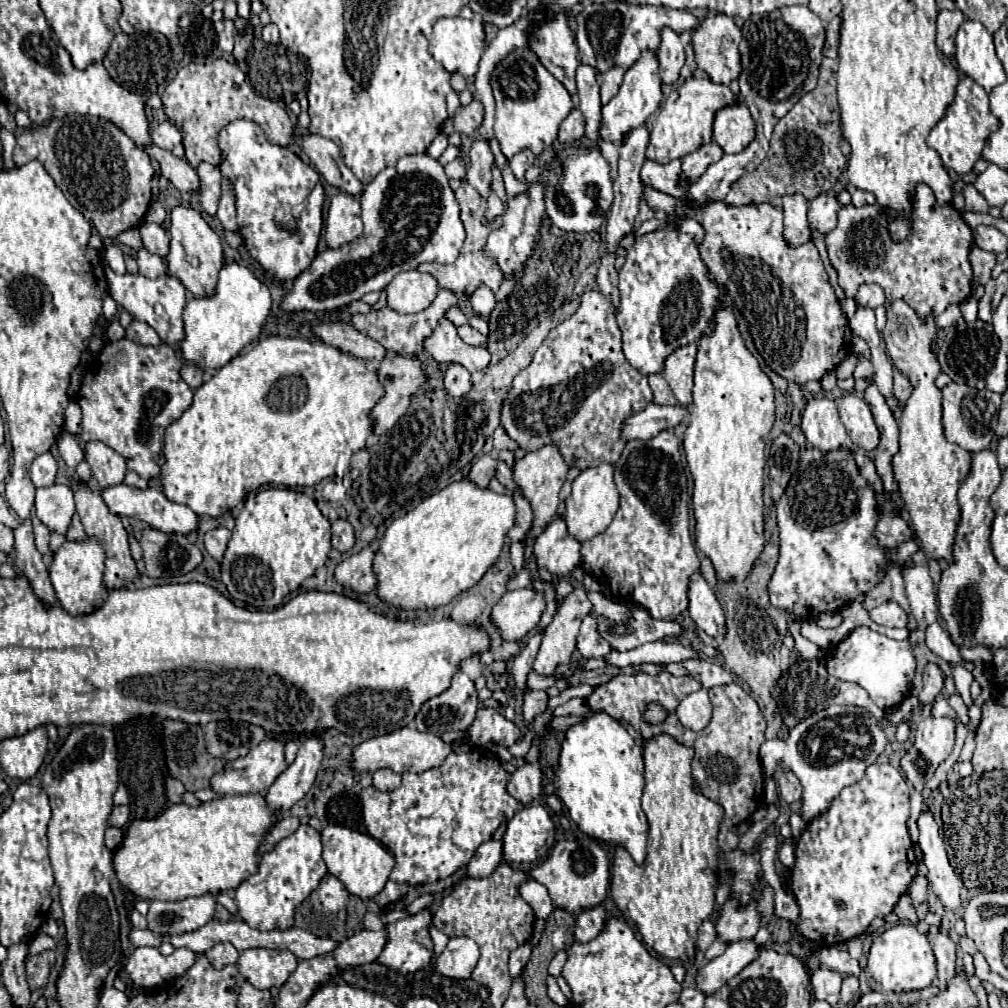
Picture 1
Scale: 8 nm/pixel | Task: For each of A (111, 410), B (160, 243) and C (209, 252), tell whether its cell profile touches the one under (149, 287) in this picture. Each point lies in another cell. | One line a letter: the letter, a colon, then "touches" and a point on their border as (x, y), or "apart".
A: touches (168, 344)
B: apart
C: touches (180, 282)

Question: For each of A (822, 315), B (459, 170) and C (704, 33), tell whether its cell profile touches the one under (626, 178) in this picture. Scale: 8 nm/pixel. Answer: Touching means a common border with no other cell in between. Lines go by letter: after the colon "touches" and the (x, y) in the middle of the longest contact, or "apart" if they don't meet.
A: touches (642, 192)
B: apart
C: apart

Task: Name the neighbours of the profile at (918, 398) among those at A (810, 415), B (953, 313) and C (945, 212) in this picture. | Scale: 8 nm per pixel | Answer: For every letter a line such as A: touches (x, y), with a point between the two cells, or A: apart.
A: apart
B: touches (935, 325)
C: touches (910, 308)

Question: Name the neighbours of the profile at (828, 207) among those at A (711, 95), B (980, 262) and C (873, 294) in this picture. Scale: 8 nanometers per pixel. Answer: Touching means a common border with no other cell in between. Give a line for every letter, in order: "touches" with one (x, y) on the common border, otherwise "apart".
A: apart
B: apart
C: apart

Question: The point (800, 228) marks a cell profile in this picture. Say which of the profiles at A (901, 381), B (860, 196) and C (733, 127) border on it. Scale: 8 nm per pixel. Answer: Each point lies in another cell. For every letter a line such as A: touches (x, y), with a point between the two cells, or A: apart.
A: apart
B: apart
C: apart

